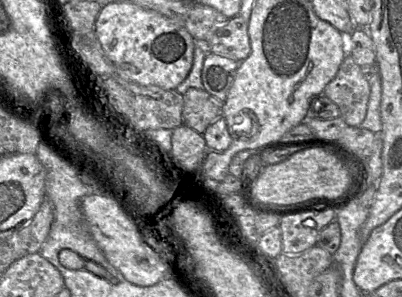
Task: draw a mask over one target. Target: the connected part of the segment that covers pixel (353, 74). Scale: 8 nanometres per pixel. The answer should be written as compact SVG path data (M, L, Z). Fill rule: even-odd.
M350 55L345 56L323 94L338 106L339 117L348 126L360 127L366 116L370 84Z

